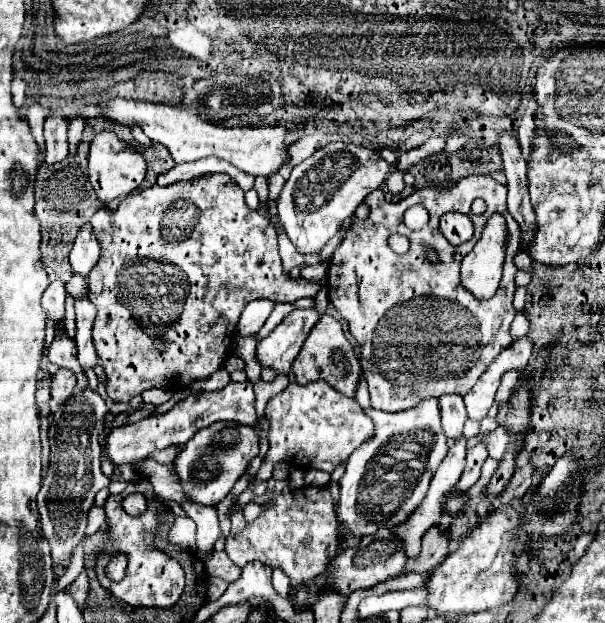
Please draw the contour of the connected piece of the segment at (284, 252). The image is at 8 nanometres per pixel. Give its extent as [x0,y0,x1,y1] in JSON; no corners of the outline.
[260,200,320,272]

